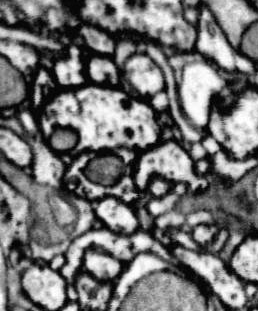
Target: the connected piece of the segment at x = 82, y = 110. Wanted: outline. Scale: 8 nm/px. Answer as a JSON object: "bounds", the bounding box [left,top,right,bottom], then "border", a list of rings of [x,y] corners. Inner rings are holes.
{"bounds":[40,84,162,154],"border":[[[86,84],[76,90],[62,90],[44,106],[40,118],[52,122],[41,127],[46,140],[54,132],[55,126],[72,128],[78,134],[78,144],[74,148],[76,154],[84,150],[108,152],[120,146],[128,150],[144,152],[160,144],[160,136],[162,136],[162,128],[156,120],[156,110],[146,100],[130,98],[122,88],[112,88],[112,86]]]}

